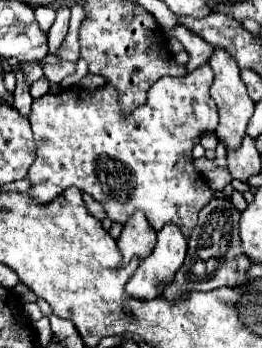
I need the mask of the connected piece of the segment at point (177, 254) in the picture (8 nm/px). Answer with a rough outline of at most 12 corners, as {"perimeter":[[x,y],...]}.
{"perimeter":[[181,227],[157,231],[155,249],[141,261],[125,291],[153,299],[173,281],[187,239]]}

